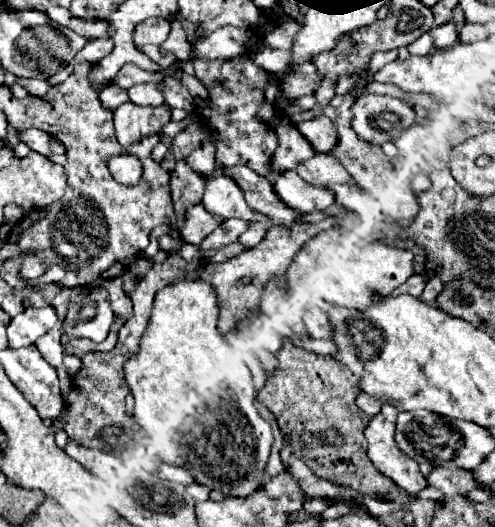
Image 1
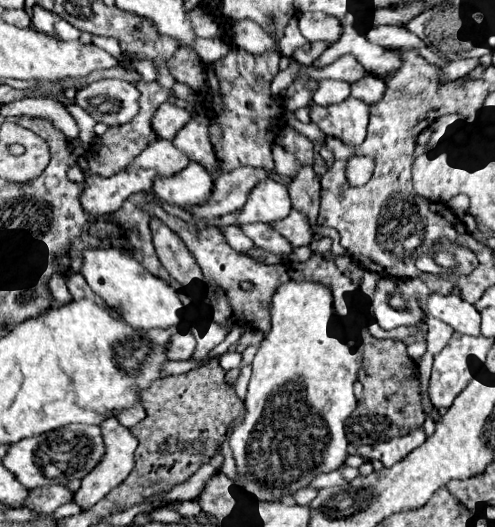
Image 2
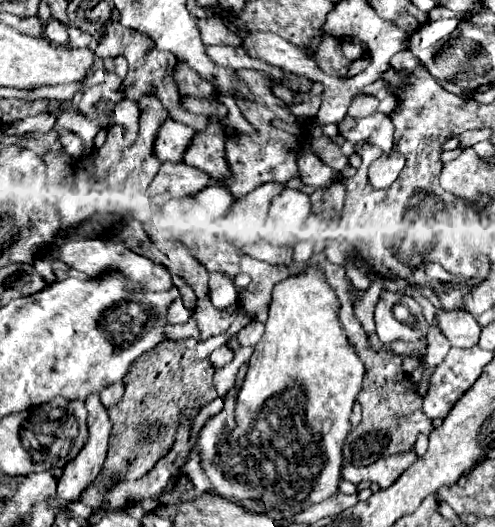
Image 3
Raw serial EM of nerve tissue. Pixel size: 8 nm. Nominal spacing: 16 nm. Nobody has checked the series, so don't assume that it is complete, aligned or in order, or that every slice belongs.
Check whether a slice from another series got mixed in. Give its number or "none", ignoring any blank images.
none

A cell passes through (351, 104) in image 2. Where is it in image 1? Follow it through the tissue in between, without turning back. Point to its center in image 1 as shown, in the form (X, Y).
(132, 122)

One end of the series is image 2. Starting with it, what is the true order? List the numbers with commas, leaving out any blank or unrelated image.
2, 1, 3

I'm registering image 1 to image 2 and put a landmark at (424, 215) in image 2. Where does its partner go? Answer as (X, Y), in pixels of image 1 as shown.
(52, 222)

